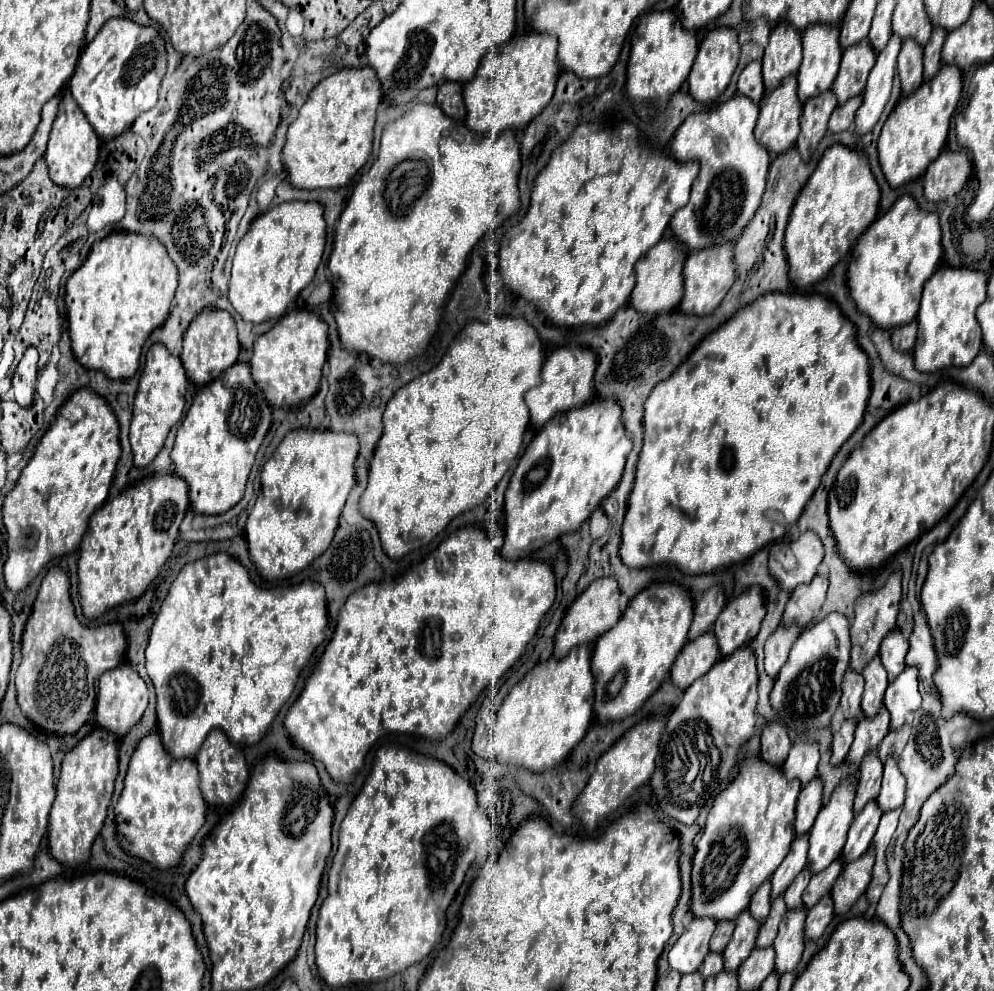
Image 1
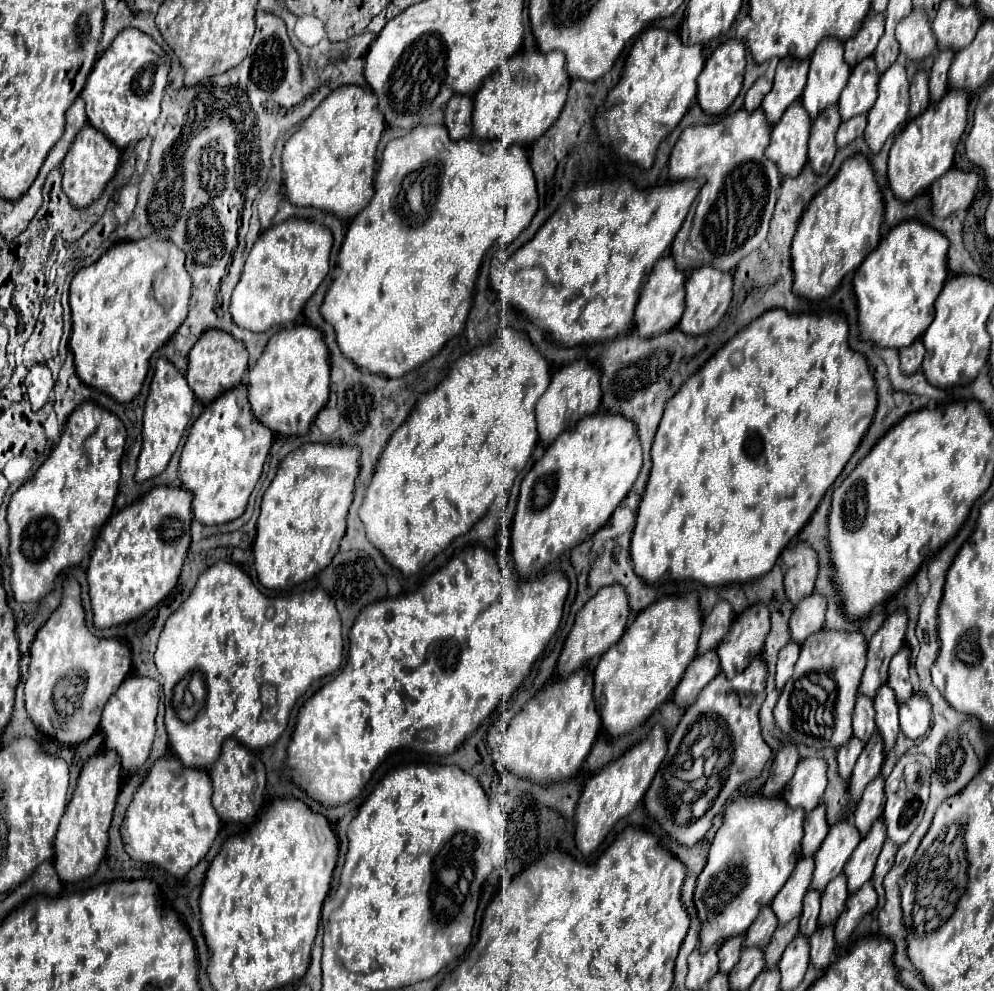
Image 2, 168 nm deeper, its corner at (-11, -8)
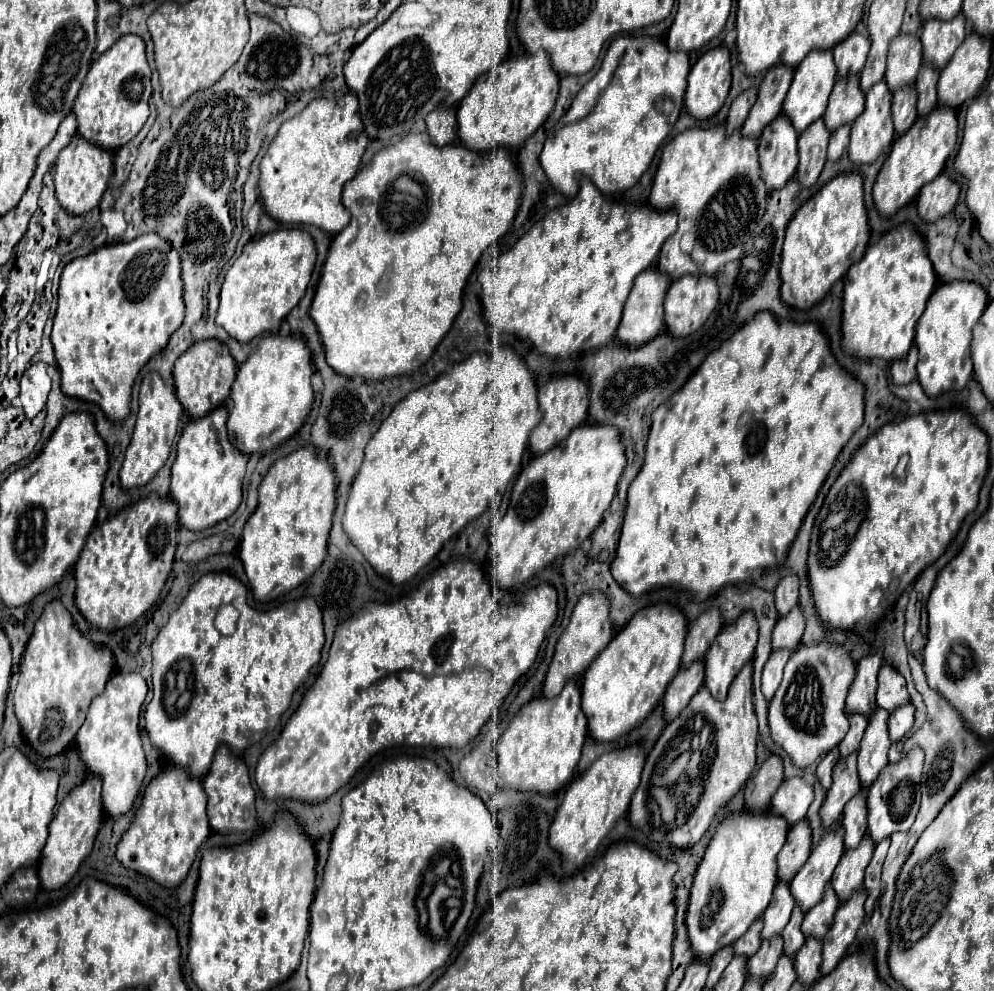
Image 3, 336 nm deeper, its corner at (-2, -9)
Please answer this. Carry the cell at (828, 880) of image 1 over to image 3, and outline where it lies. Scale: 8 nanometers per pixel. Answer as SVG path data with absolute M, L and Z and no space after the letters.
M831 885L825 887L825 893L823 893L823 899L811 909L805 913L805 921L803 921L803 933L805 935L815 935L815 937L823 937L829 927L831 927L831 919L837 911L837 907L841 905L837 893L833 891Z

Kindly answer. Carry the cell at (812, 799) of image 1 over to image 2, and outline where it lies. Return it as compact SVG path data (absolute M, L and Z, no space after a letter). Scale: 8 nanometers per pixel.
M820 804L812 814L806 814L804 820L804 838L802 838L802 856L814 856L820 848L822 840L828 834L828 822L826 822L826 806Z

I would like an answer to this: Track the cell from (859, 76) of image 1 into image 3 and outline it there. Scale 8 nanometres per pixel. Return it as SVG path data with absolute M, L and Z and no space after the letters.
M849 75L839 79L829 97L829 107L825 111L825 123L831 131L843 123L853 123L855 117L865 107L865 93L859 87L859 77Z

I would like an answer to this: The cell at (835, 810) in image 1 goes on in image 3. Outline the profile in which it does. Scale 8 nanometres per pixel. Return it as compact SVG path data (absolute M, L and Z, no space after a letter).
M835 827L817 843L817 847L811 851L807 863L793 877L789 889L791 889L791 895L795 897L797 905L803 911L809 911L823 897L823 889L831 881L831 875L843 855L843 851L845 851L843 827Z

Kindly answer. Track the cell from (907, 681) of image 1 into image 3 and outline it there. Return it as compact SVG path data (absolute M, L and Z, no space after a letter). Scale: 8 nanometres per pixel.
M911 703L891 711L891 717L889 717L891 741L901 741L911 731L913 723L915 723L915 707Z

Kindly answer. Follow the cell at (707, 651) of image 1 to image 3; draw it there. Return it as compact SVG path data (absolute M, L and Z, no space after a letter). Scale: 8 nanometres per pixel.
M699 659L691 663L689 667L681 667L675 679L669 683L665 697L663 697L663 709L665 709L665 721L675 719L683 707L691 701L691 697L701 689L705 681L705 661Z

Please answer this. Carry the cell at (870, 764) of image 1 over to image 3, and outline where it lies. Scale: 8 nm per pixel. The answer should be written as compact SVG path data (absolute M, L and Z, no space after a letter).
M857 793L843 809L843 829L845 829L845 847L857 847L861 837L867 831L867 797Z

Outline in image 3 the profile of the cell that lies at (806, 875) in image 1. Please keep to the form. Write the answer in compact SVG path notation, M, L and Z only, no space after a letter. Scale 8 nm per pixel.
M795 907L793 913L791 913L789 923L785 925L785 929L783 929L783 933L781 933L781 937L785 939L785 953L787 953L787 955L795 955L795 953L799 951L799 947L803 945L803 939L805 939L803 931L801 931L803 917L805 917L803 909L801 909L801 907Z

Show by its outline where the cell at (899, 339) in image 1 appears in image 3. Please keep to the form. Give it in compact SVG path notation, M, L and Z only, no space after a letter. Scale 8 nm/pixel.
M913 345L913 347L909 349L907 357L897 359L897 361L891 363L891 379L893 379L893 383L897 383L897 385L907 385L907 383L911 383L913 379L917 379L915 365L917 365L917 347Z

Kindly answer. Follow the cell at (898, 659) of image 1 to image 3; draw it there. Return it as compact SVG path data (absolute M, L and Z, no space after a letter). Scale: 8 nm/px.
M883 663L881 671L879 671L877 703L879 703L879 707L883 707L887 711L893 711L893 709L909 703L905 679L891 663Z

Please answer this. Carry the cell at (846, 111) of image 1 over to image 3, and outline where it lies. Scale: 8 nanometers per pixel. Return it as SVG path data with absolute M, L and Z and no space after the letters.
M849 123L831 133L831 141L829 141L829 149L827 149L827 159L829 161L837 161L843 155L843 151L849 145L849 135L851 135L851 125Z

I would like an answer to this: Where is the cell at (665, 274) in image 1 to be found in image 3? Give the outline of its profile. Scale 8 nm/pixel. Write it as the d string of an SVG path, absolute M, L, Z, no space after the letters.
M649 267L647 271L639 273L633 289L627 297L625 303L625 317L621 319L621 325L617 329L617 337L621 343L625 345L645 345L647 341L651 341L657 333L661 333L665 329L665 313L663 313L663 301L667 295L667 289L671 285L671 279L661 273L657 267Z

